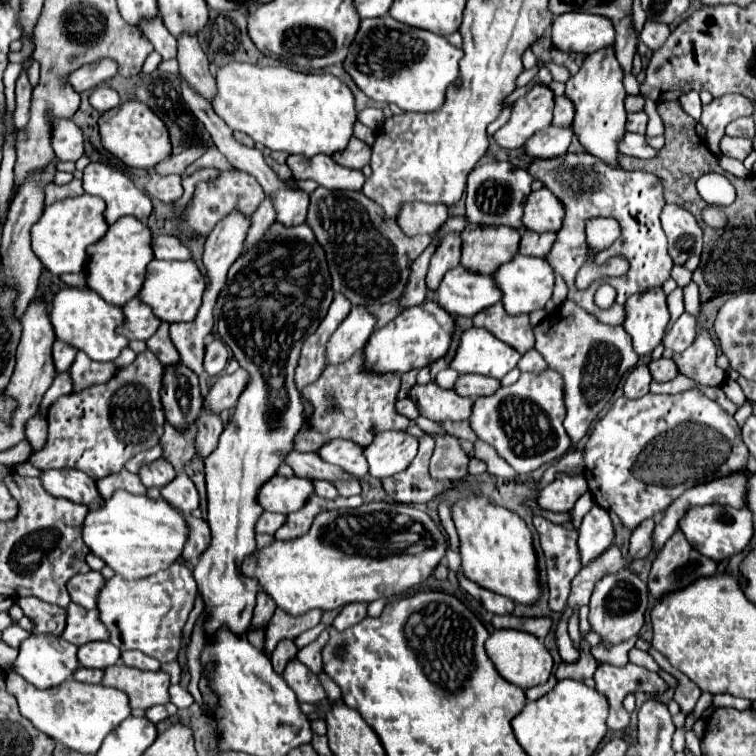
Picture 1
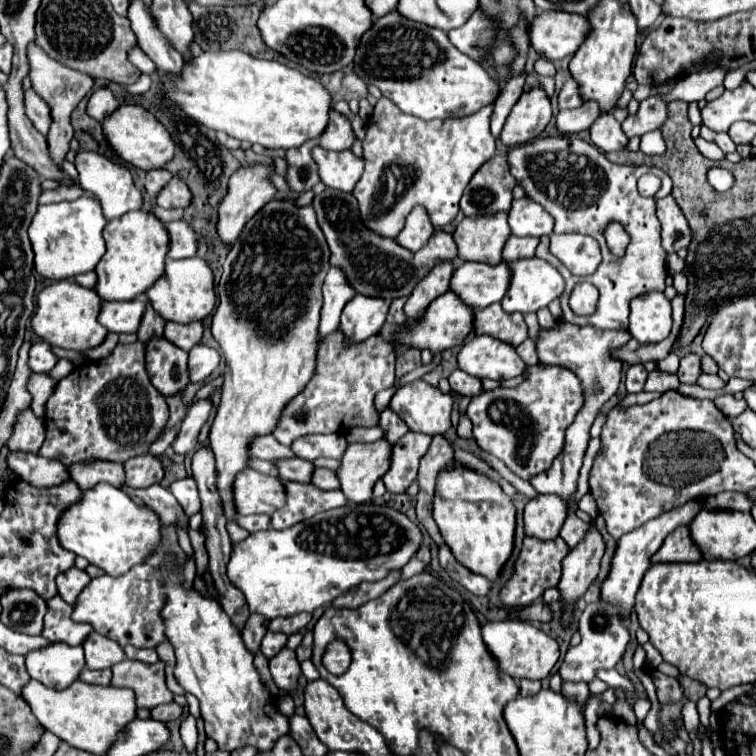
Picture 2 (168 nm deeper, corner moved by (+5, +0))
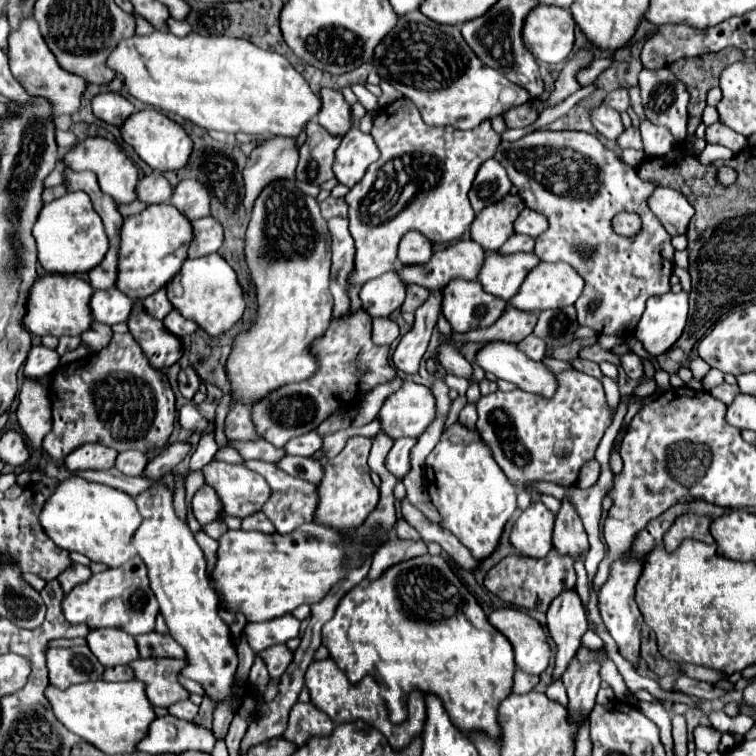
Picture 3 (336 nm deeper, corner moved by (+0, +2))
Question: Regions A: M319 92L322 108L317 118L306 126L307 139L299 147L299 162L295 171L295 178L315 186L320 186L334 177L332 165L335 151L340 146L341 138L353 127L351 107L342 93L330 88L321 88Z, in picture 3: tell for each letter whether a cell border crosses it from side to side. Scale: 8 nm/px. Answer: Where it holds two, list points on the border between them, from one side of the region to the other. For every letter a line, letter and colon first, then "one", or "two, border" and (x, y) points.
A: two, border (317, 119), (317, 122), (325, 130), (340, 138)

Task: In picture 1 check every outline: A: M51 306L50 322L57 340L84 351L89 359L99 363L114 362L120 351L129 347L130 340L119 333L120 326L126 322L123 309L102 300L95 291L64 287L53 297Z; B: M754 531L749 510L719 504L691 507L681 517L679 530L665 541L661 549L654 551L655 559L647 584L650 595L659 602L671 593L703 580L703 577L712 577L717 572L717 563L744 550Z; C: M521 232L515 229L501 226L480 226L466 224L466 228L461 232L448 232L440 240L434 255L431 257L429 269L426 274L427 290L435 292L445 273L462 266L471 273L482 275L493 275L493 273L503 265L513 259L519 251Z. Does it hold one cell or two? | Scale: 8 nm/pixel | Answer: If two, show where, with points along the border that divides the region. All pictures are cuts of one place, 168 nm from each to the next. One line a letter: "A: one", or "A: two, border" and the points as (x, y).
A: one
B: two, border (678, 530), (694, 548), (717, 562)
C: two, border (461, 232), (461, 249), (461, 265)

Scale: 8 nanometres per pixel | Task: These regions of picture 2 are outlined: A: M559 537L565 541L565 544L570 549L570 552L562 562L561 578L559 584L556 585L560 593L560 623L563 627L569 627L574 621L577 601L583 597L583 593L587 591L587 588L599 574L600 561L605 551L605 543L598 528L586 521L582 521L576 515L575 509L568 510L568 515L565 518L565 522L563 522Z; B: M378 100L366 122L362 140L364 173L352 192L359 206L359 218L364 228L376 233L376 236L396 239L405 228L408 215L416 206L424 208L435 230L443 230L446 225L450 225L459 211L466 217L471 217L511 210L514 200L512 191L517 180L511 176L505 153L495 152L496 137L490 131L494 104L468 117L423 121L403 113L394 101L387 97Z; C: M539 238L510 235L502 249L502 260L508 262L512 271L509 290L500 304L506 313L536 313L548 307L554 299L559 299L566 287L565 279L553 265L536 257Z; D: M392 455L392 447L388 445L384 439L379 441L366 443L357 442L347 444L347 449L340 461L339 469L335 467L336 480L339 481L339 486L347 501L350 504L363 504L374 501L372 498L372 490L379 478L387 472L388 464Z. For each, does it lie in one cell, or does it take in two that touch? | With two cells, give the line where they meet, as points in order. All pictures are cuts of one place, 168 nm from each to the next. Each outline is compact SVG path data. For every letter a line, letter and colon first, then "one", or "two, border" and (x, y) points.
A: two, border (592, 525), (584, 538), (570, 550)
B: two, border (495, 154), (472, 175), (466, 184), (459, 199), (460, 210)
C: two, border (535, 256), (521, 259), (508, 262)
D: one

